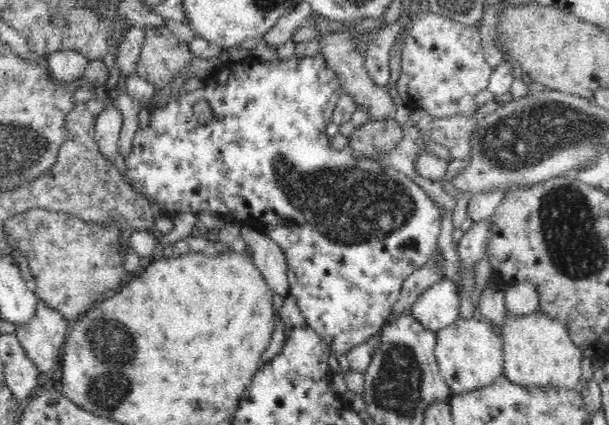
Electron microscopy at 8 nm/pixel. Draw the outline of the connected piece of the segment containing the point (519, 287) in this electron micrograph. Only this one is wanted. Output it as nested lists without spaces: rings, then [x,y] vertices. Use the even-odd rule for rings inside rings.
[[[517,282],[507,288],[505,303],[507,315],[532,315],[539,310],[540,294],[533,283]]]

